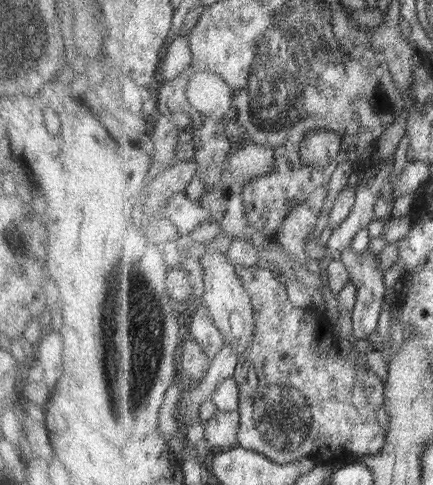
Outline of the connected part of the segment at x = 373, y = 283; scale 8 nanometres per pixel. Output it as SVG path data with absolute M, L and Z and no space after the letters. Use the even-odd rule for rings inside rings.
M348 246L341 253L341 260L349 278L358 288L355 308L350 316L353 336L366 339L379 326L383 298L388 294L383 284L383 272L379 269L375 254L369 249L353 253Z

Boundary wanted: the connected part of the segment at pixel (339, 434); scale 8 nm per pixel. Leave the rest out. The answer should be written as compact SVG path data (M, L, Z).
M236 264L235 272L251 295L256 322L253 344L245 351L243 356L239 357L239 364L236 366L234 375L234 380L238 383L238 388L240 389L240 406L238 411L241 418L241 426L238 433L240 447L259 452L261 455L271 459L271 461L275 461L281 465L295 463L305 457L313 457L317 462L321 462L321 464L338 464L339 459L350 454L360 457L379 455L385 449L389 429L388 406L385 404L385 383L379 378L379 374L373 372L368 365L364 367L355 360L346 359L341 356L338 339L330 336L331 330L334 327L331 321L327 319L320 309L314 306L299 308L297 305L294 305L289 298L287 287L279 279L276 271L269 269L267 265L245 267L241 266L241 264Z

